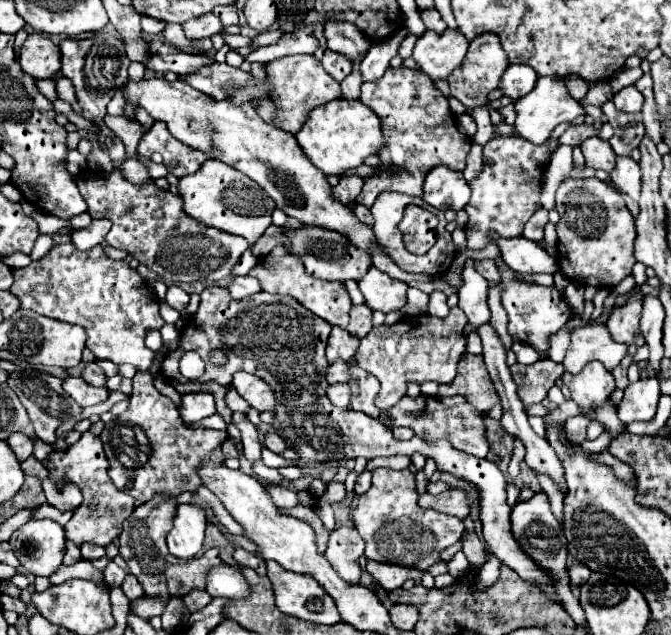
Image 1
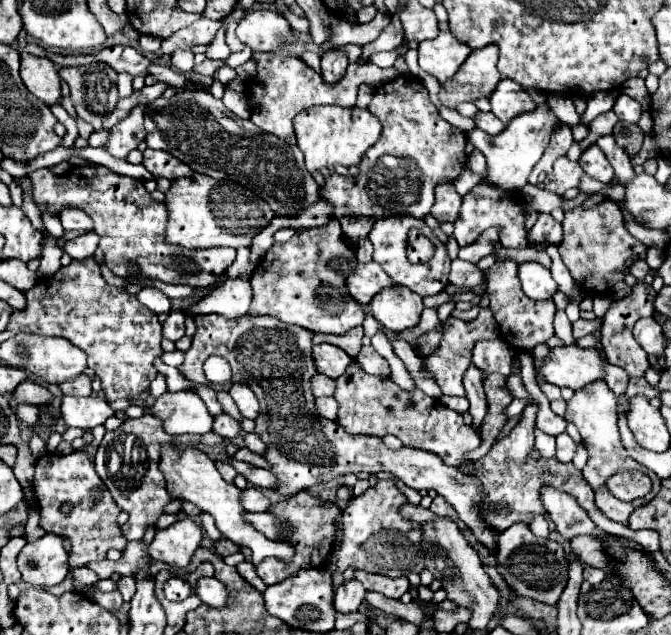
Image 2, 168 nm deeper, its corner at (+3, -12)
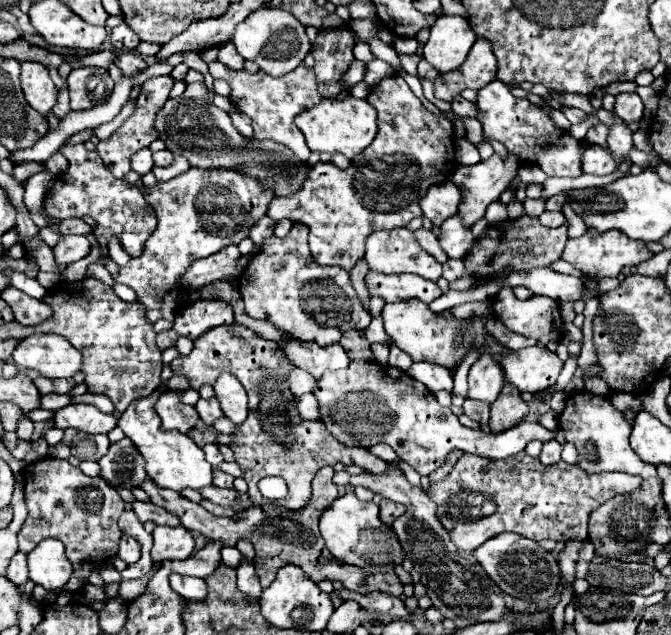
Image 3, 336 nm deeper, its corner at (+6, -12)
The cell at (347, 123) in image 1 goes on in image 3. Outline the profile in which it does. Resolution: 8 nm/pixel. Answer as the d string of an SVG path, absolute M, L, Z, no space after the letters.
M347 96L343 100L321 100L317 106L295 116L297 128L303 132L307 146L311 152L327 152L327 154L345 154L353 160L361 154L377 134L377 112L367 104L367 100L359 100Z

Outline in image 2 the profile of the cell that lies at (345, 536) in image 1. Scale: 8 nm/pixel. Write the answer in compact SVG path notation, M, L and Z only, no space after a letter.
M358 580L344 582L336 590L334 606L340 612L356 612L358 606L362 604L362 600L364 600L364 594L366 594L366 590L364 590L364 586Z

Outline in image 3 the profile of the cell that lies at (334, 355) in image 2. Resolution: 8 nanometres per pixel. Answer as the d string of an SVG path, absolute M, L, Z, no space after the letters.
M291 340L291 342L277 342L277 346L283 348L283 354L287 354L297 368L306 370L315 378L323 376L327 370L347 368L351 362L340 343L319 346L315 341Z

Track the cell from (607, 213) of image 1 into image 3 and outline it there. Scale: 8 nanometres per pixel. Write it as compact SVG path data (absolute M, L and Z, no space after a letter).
M587 230L581 238L567 240L567 246L563 250L563 260L573 264L575 268L583 270L591 278L605 278L605 276L619 276L625 266L637 266L645 260L649 260L653 252L643 242L631 240L629 236L623 236L619 230L607 230L607 232L597 232L597 230Z

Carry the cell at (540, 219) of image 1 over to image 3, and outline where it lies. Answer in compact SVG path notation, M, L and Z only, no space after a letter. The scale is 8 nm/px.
M543 212L543 214L539 216L539 220L541 220L541 224L547 226L547 228L559 228L559 226L565 224L563 212Z

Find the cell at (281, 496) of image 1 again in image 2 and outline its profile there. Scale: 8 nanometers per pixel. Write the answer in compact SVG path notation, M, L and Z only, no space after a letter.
M246 488L242 492L242 506L248 510L248 512L264 512L264 510L270 510L272 502L268 496L264 496L262 490L258 488Z

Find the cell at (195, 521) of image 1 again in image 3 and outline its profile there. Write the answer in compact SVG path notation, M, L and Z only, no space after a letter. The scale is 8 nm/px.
M155 526L153 530L153 548L151 558L153 562L163 560L185 560L193 554L195 540L191 532L183 526Z

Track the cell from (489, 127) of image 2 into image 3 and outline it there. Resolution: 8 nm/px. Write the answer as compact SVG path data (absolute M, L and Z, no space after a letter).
M455 96L455 100L451 102L451 110L459 116L475 116L477 108L473 102L467 102L463 96Z

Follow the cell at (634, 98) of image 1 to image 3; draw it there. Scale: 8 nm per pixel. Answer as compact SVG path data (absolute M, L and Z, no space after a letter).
M619 94L613 110L625 122L639 122L643 118L643 100L633 94Z

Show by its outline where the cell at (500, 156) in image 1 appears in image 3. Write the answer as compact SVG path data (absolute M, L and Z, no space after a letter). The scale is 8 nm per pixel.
M455 214L441 224L439 246L449 258L463 258L473 244L473 236L467 228L463 228L461 218Z

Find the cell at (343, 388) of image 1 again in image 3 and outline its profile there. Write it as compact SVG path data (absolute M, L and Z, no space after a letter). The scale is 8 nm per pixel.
M303 394L303 396L295 398L295 408L299 412L299 418L303 418L303 420L317 420L319 418L317 400L313 394Z

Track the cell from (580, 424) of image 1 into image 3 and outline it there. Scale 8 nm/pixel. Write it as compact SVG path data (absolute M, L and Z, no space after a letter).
M557 440L545 442L539 460L541 460L541 464L555 464L555 462L559 462L561 460L561 444Z

